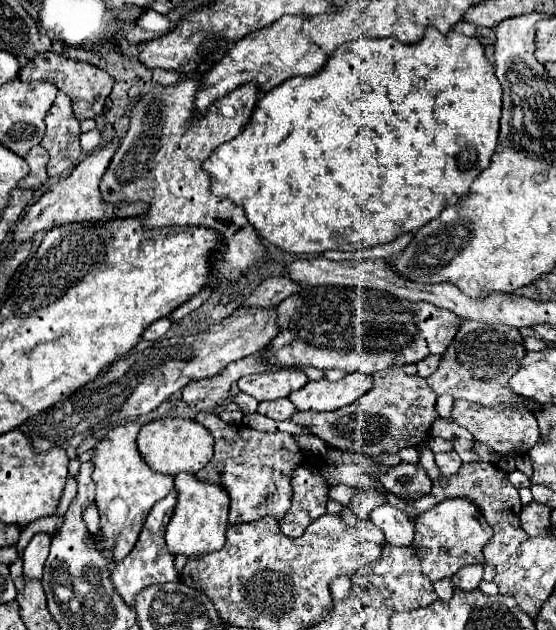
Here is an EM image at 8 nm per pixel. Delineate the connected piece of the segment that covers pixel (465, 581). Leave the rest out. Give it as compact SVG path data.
M473 564L473 566L461 568L461 572L455 572L451 580L453 580L453 586L459 586L463 590L475 590L481 582L481 576L483 576L483 566Z

